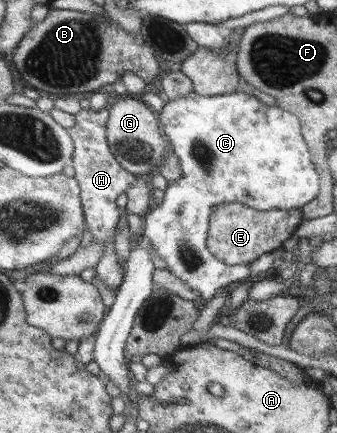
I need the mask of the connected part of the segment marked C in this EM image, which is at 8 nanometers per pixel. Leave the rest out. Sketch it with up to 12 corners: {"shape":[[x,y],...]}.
{"shape":[[241,92],[158,114],[181,175],[140,241],[210,300],[250,275],[208,250],[220,203],[317,195],[296,116]]}

